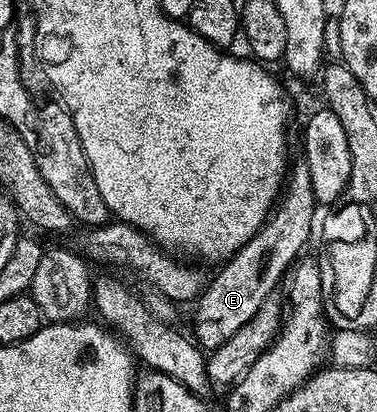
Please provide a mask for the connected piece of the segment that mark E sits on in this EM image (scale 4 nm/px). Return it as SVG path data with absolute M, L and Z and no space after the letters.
M305 164L291 165L284 189L264 225L248 244L244 244L231 258L225 259L222 271L209 281L194 310L194 334L192 338L203 351L220 348L275 293L278 281L287 277L288 271L299 261L302 249L310 242L310 233L315 233L314 208L316 201L312 190L312 178Z

